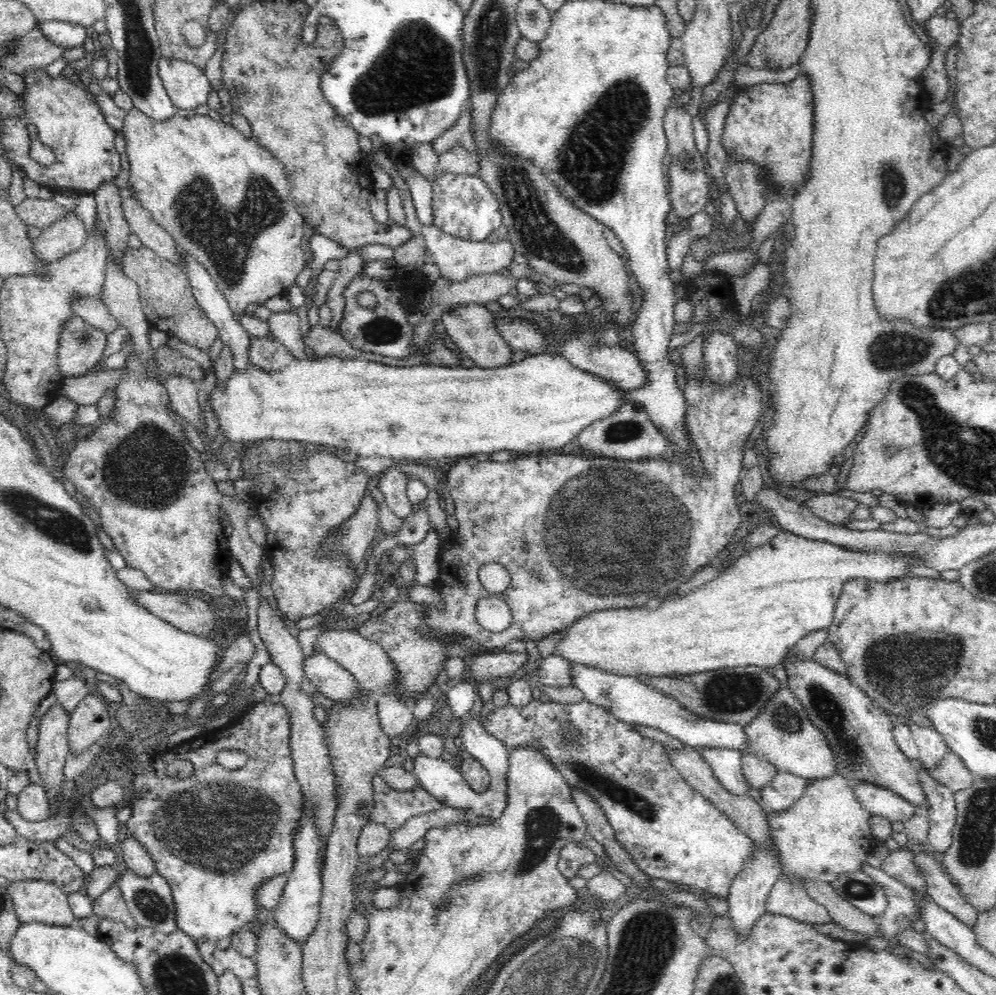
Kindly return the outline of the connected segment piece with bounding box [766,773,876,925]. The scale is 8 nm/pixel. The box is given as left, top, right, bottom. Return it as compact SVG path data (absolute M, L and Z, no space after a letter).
M838 773L826 778L815 779L806 788L804 795L794 802L794 806L780 810L780 812L773 812L767 818L771 834L773 834L775 844L780 851L783 871L778 882L770 889L768 900L766 900L766 912L789 916L811 925L826 924L832 921L827 908L815 901L803 889L803 880L814 879L830 883L840 874L860 872L862 864L867 864L868 852L874 848L874 840L876 839L872 835L872 828L870 827L870 818L873 814L862 807L850 788L851 783L848 782L847 778Z

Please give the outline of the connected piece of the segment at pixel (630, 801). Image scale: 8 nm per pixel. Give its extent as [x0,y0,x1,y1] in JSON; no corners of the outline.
[483,699,755,898]

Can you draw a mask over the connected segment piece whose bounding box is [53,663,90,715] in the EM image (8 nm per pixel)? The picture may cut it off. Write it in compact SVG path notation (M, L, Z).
M68 664L68 667L75 671L72 678L66 681L55 681L53 685L53 692L58 697L58 705L72 715L78 704L90 695L89 685L90 681L85 672L78 668L78 664Z

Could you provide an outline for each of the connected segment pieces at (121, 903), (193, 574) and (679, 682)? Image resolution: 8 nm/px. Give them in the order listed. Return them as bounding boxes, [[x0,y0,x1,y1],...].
[[93,883,138,929],[62,352,229,602],[638,666,784,727]]

